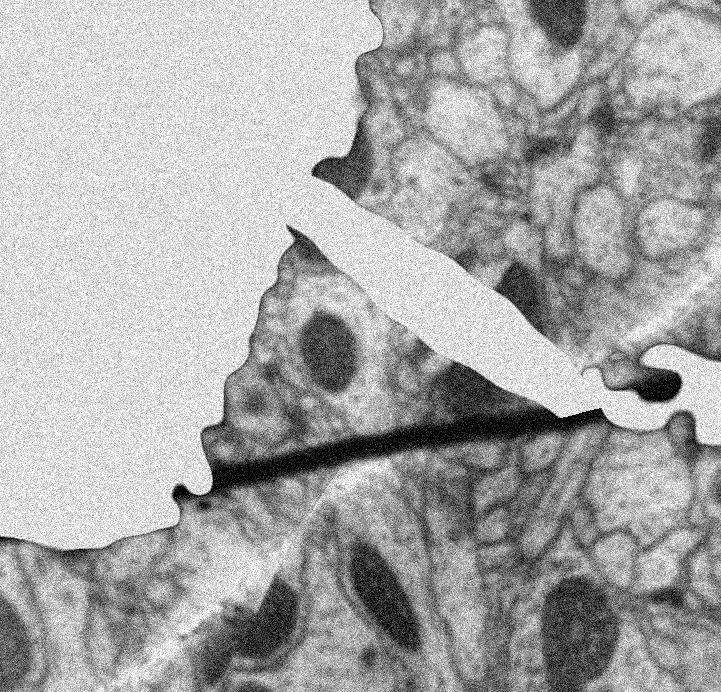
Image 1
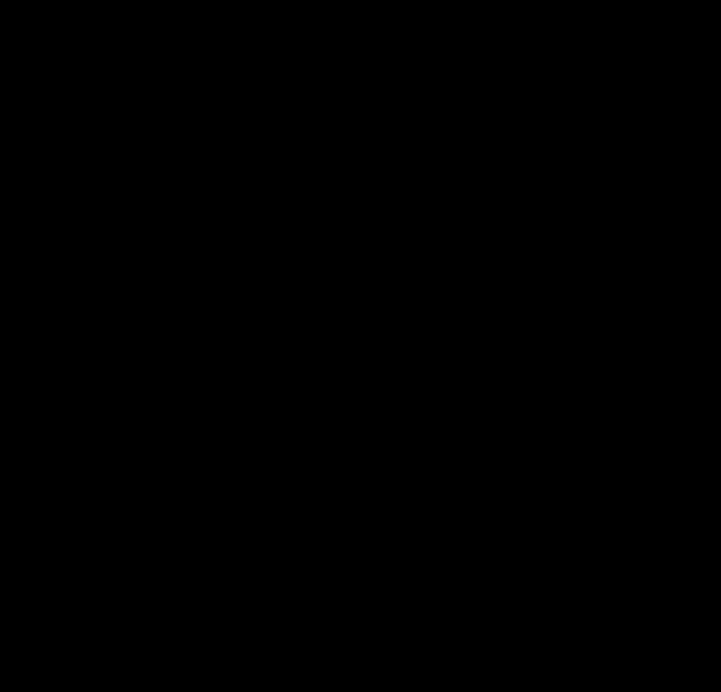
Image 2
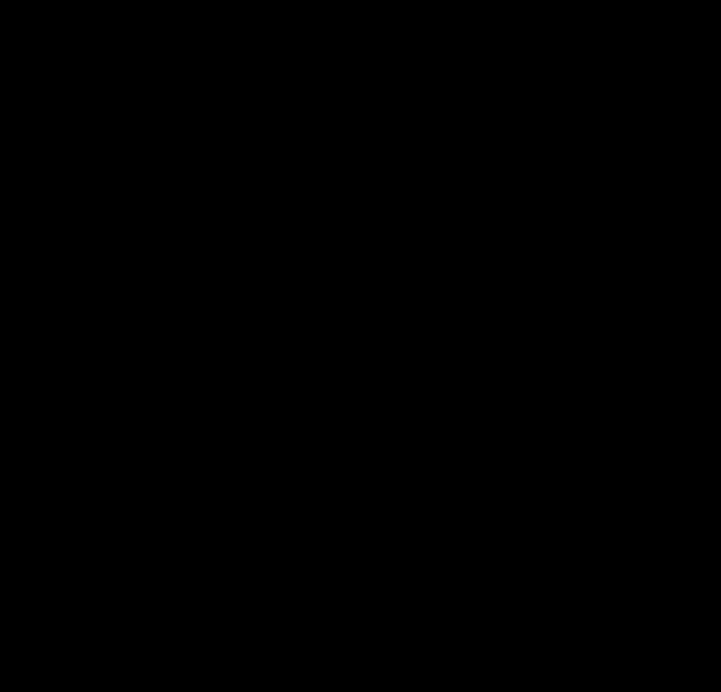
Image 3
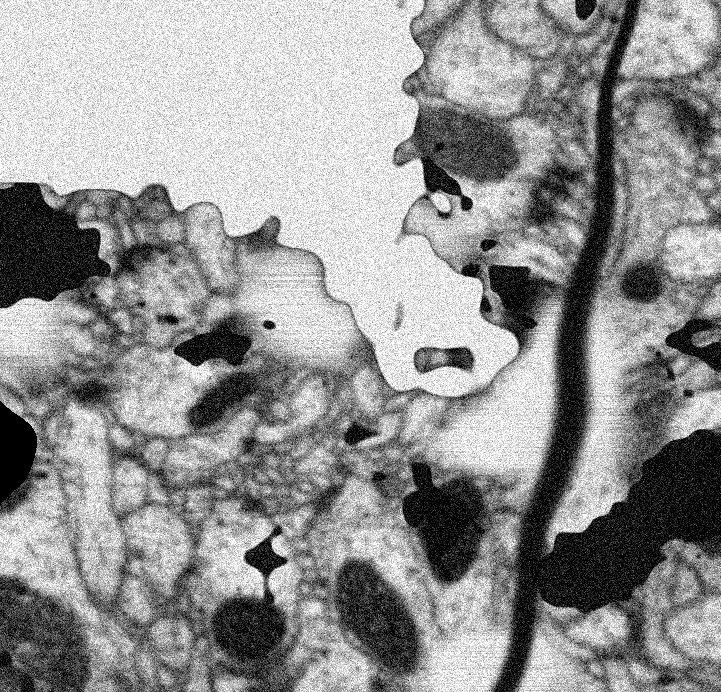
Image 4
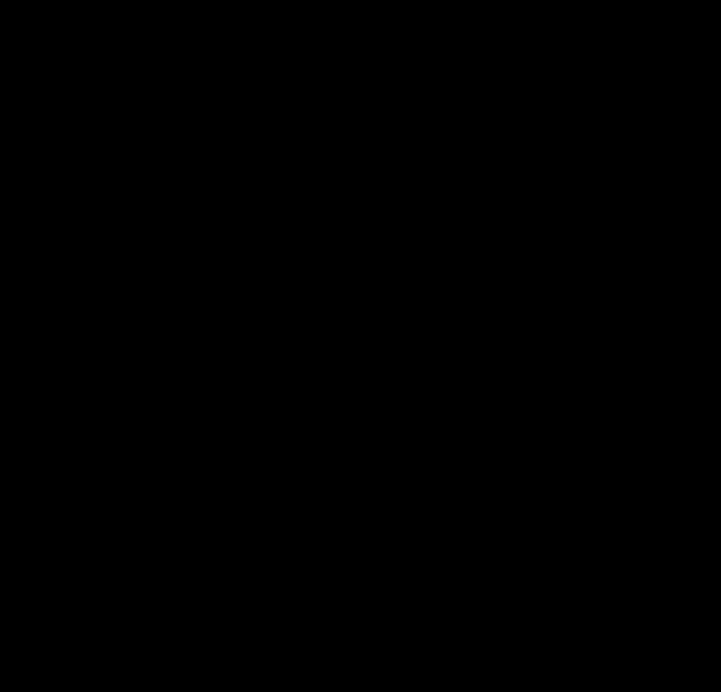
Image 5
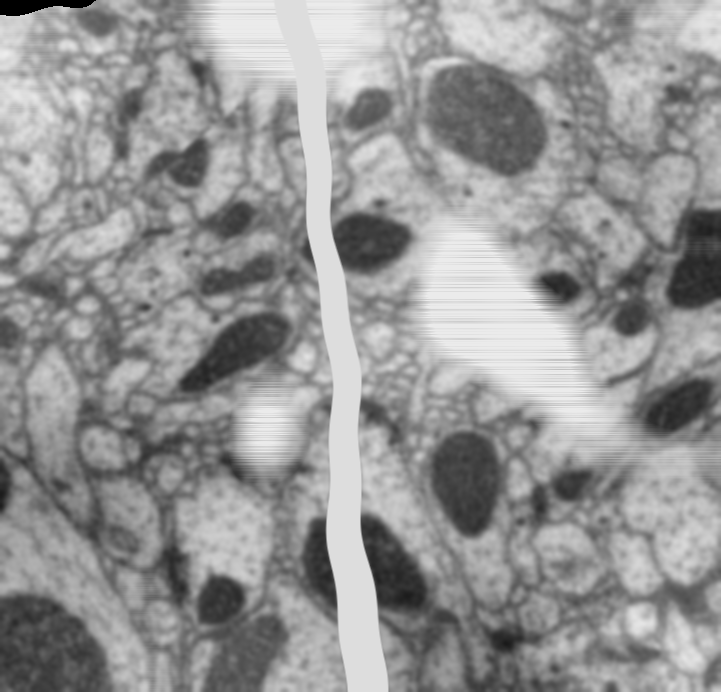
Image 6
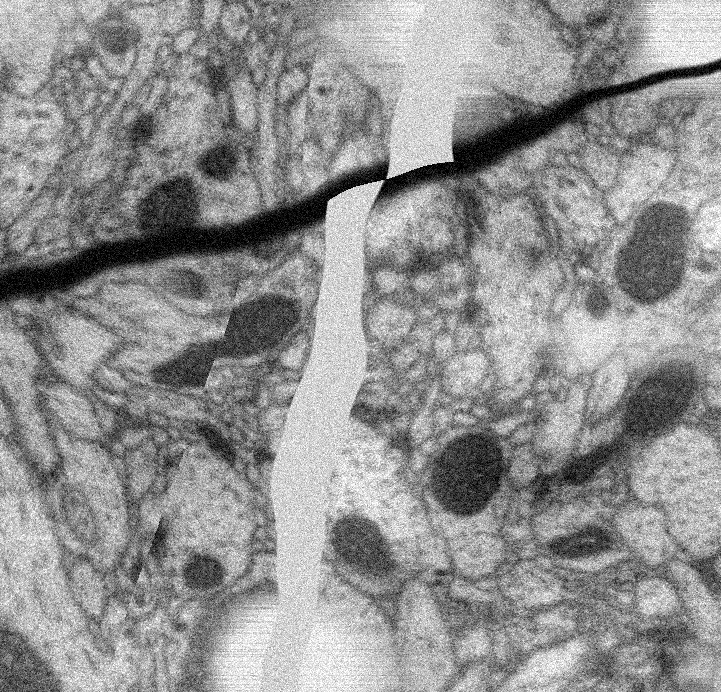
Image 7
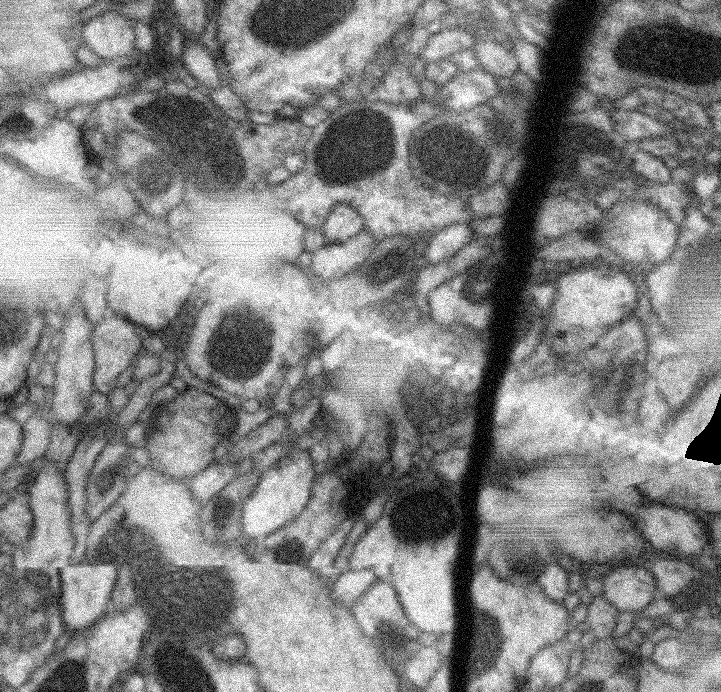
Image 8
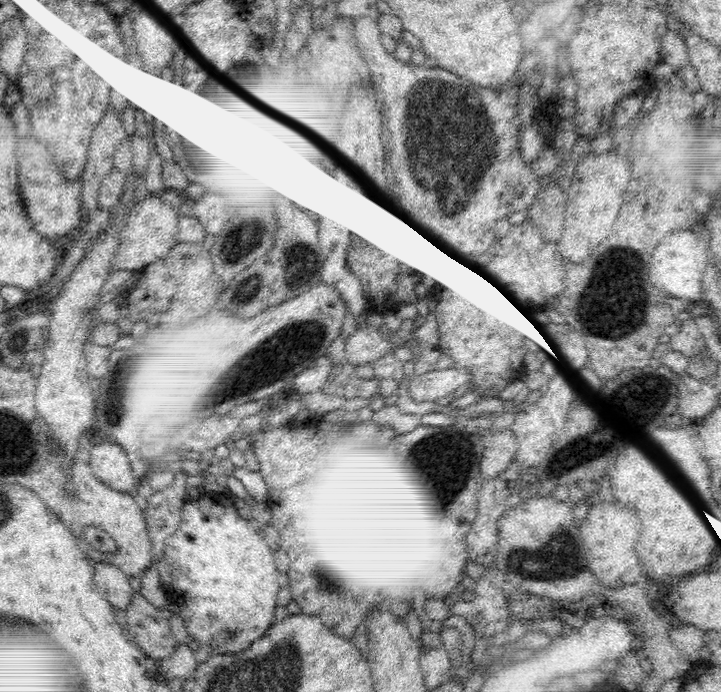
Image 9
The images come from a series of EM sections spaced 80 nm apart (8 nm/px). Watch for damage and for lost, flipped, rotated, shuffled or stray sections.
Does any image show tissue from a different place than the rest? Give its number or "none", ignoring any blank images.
8

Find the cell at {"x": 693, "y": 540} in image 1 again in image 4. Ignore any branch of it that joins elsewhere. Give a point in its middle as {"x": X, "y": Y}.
{"x": 611, "y": 630}

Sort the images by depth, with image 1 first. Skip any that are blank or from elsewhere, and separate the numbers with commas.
1, 4, 6, 7, 9

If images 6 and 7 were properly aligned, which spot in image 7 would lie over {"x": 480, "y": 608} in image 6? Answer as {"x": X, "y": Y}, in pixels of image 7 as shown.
{"x": 462, "y": 585}

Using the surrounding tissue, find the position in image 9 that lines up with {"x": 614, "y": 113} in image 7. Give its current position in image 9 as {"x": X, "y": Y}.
{"x": 569, "y": 129}

